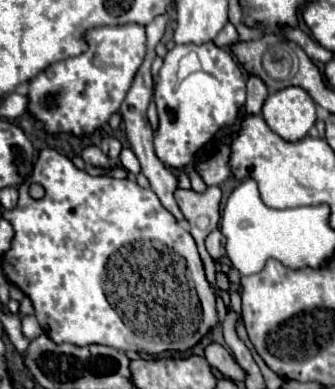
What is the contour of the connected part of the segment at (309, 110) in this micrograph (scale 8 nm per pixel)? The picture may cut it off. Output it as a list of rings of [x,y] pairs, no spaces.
[[[289,86],[265,98],[263,120],[281,138],[295,142],[307,136],[317,120],[313,98],[299,86]]]

